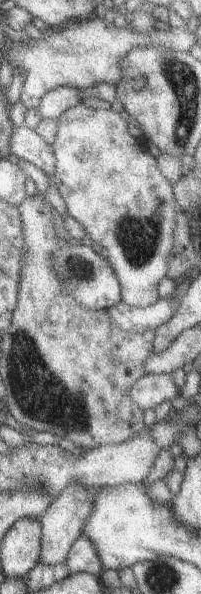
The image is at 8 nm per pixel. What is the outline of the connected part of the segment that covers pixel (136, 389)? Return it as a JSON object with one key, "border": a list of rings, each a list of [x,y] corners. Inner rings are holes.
{"border":[[[146,373],[129,390],[130,398],[144,410],[154,409],[165,400],[171,401],[178,393],[179,389],[168,373]]]}

